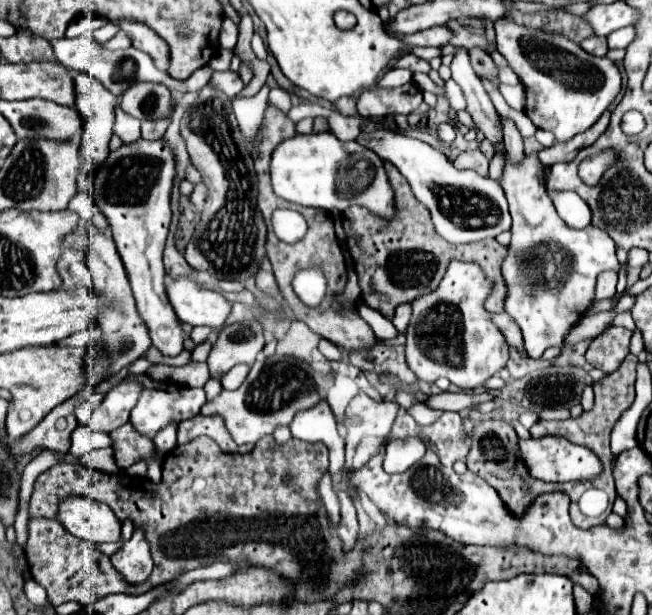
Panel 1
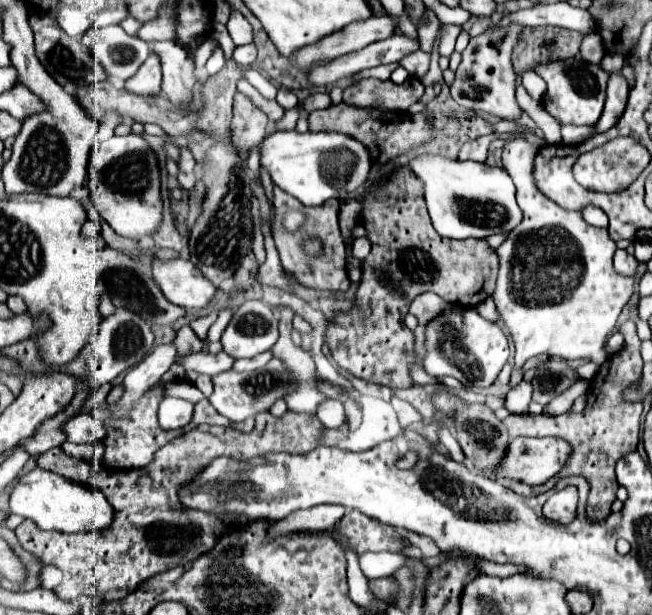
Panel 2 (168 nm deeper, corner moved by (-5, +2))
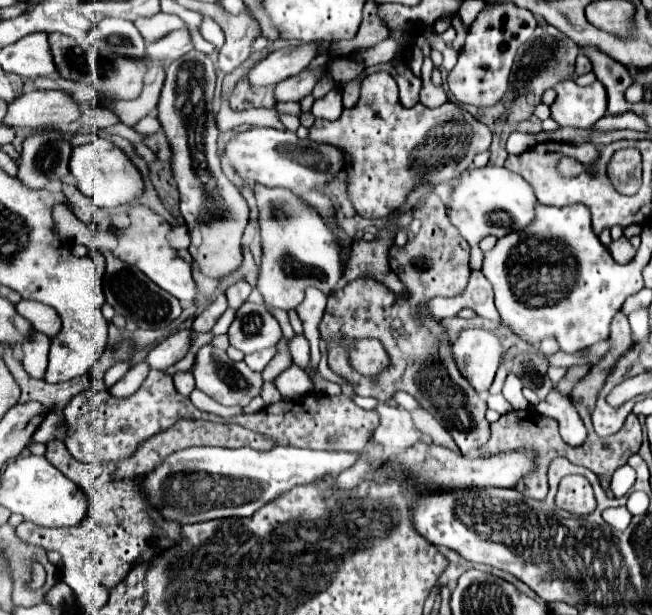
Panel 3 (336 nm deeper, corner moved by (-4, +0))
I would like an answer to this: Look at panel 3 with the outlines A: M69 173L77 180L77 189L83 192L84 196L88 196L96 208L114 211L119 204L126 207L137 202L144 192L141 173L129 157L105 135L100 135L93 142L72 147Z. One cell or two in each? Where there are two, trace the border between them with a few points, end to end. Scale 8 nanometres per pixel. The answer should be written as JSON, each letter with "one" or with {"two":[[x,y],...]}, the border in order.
{"A":"one"}

